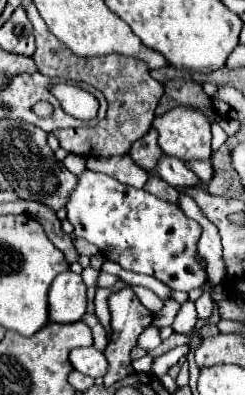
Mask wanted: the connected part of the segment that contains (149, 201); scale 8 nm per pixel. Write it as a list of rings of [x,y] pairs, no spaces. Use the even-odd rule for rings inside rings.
[[[85,169],[75,191],[69,197],[67,219],[75,227],[73,231],[75,237],[87,239],[103,253],[103,257],[113,259],[127,271],[151,275],[175,291],[191,291],[207,283],[207,273],[203,265],[197,261],[197,241],[201,237],[201,225],[189,219],[179,209],[179,205],[155,199],[155,195],[143,189],[133,189],[129,185],[123,185],[105,173],[95,173],[91,169]]]

